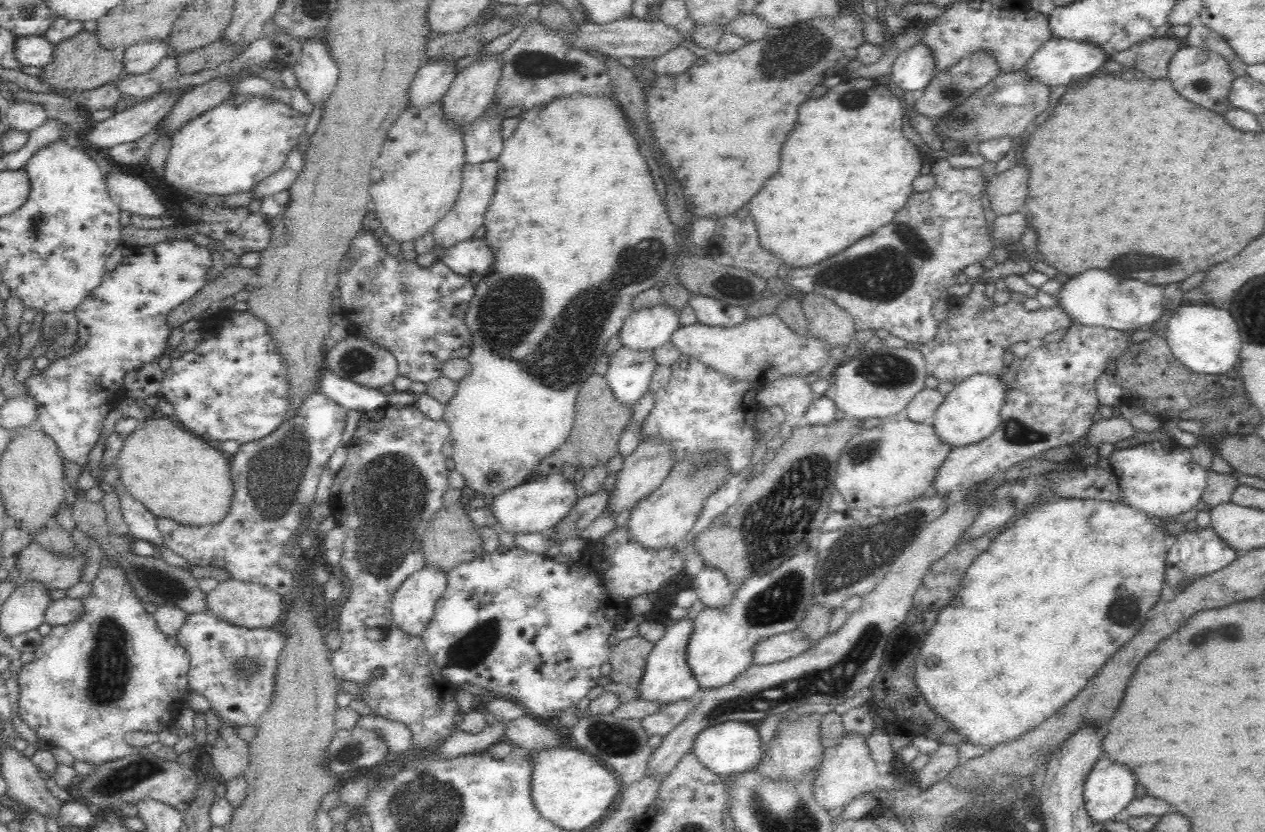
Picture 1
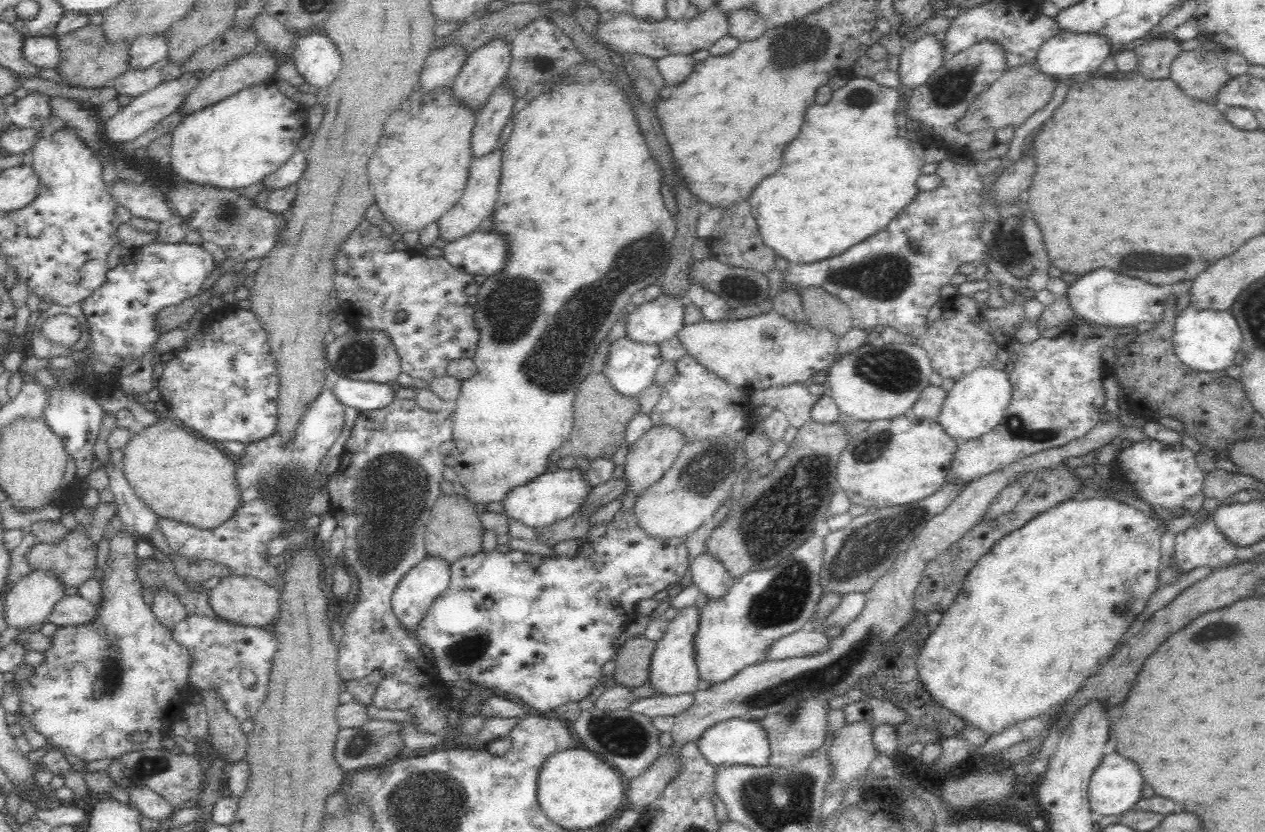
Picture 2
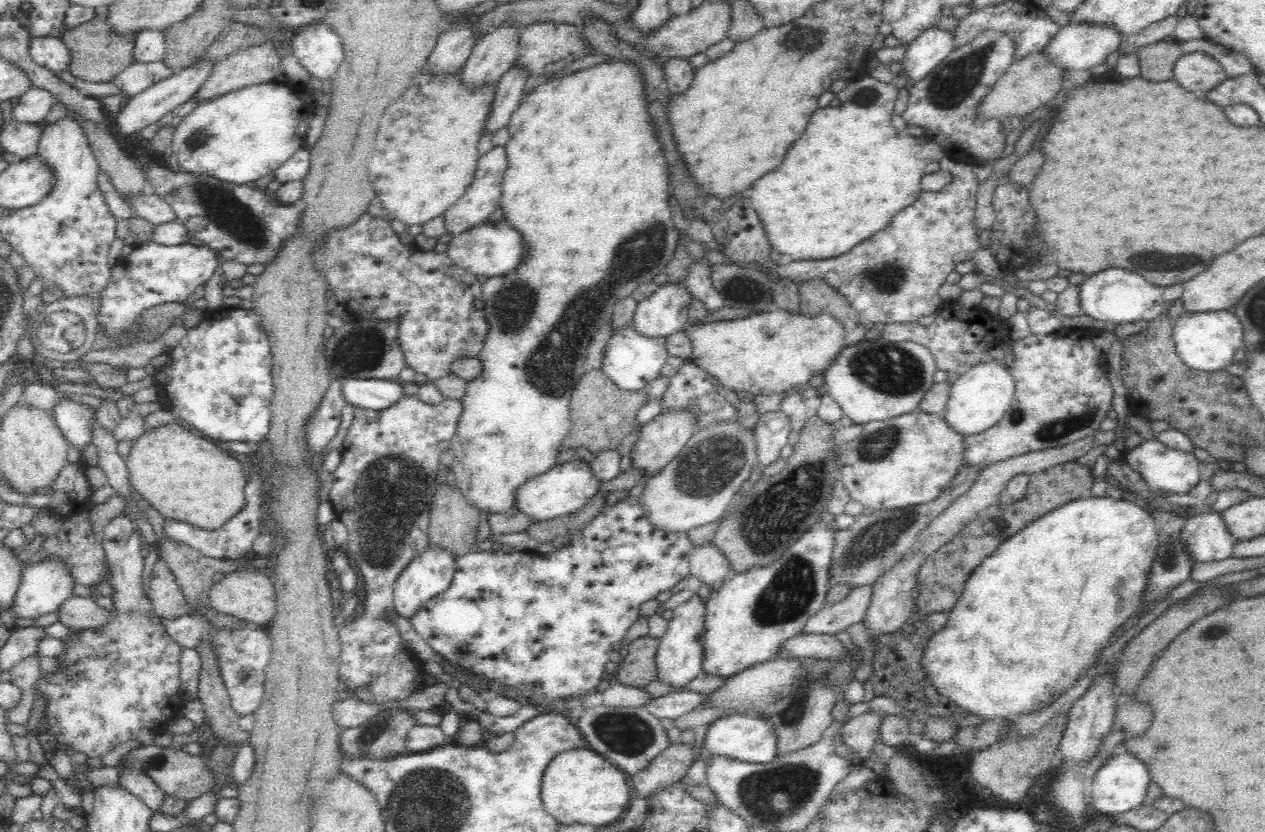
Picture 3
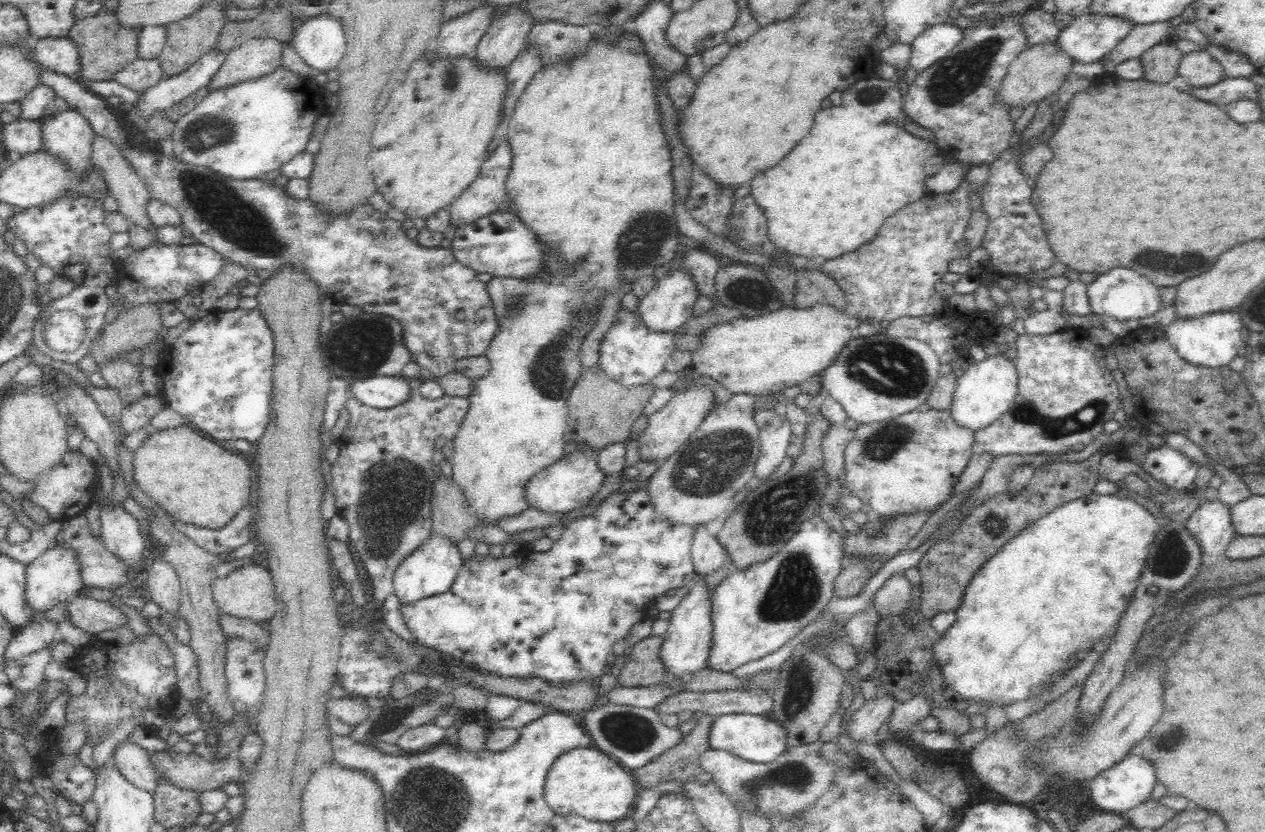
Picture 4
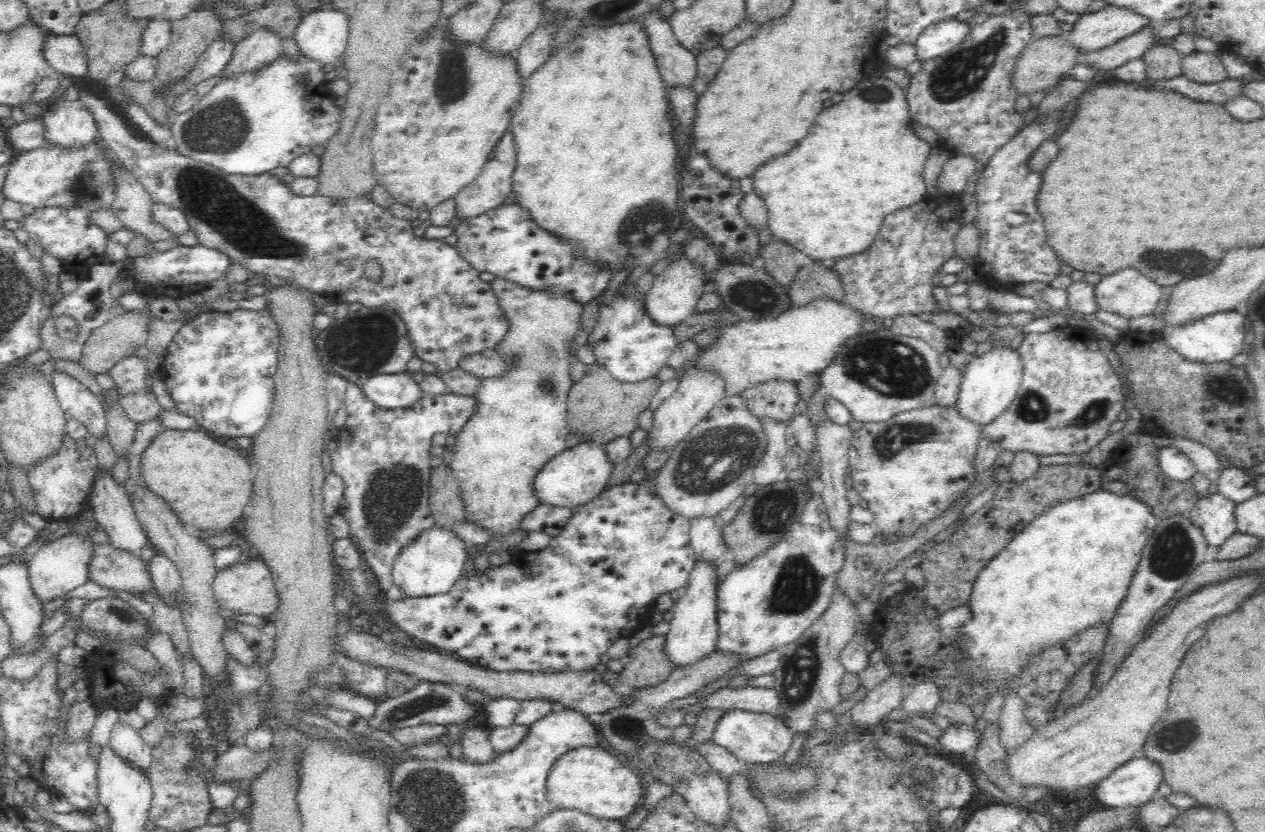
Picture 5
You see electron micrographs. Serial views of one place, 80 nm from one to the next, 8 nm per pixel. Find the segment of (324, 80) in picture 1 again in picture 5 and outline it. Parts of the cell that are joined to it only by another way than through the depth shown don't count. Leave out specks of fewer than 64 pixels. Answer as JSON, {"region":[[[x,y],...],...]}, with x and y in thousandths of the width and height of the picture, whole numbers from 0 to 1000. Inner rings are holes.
{"region":[[[260,6],[258,11],[254,10],[240,16],[232,46],[237,66],[261,83],[267,77],[267,72],[273,65],[273,58],[275,53],[275,34],[276,22],[274,20],[274,16],[262,11]]]}

